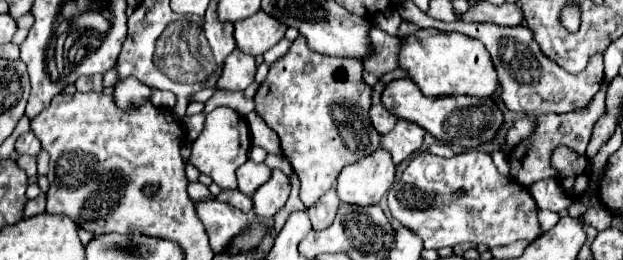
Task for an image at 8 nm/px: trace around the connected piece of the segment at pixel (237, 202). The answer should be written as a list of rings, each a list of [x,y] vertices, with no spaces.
[[[234,189],[234,191],[222,191],[222,195],[220,195],[218,199],[230,203],[232,207],[240,209],[242,213],[250,213],[252,207],[254,207],[254,205],[252,205],[252,199],[250,199],[248,195],[244,195],[244,193],[240,193],[238,189]]]

